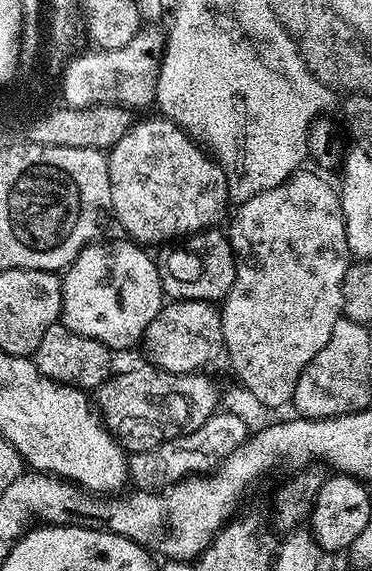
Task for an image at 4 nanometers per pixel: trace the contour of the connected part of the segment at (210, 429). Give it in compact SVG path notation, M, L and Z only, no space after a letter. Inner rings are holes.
M213 413L209 420L203 426L206 432L210 434L210 444L204 450L193 450L191 447L178 446L179 443L161 443L155 450L149 450L146 453L134 453L127 457L129 464L129 481L137 491L141 493L157 493L167 489L172 484L186 478L188 474L199 469L200 460L208 460L209 463L215 463L224 455L233 453L235 449L242 446L250 435L250 428L245 424L246 420L238 416L220 416Z

